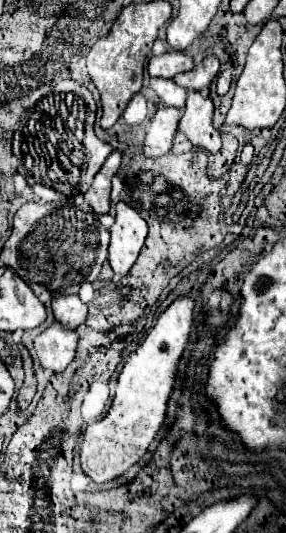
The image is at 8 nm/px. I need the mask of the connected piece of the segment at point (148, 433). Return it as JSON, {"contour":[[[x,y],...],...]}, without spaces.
{"contour":[[[184,295],[178,297],[158,317],[148,337],[126,361],[118,377],[114,401],[108,415],[102,421],[92,423],[84,429],[84,441],[80,445],[82,469],[96,483],[108,483],[126,473],[146,455],[148,447],[156,441],[158,433],[166,423],[168,401],[178,381],[178,365],[190,341],[192,329],[194,329],[194,299],[190,295]]]}

